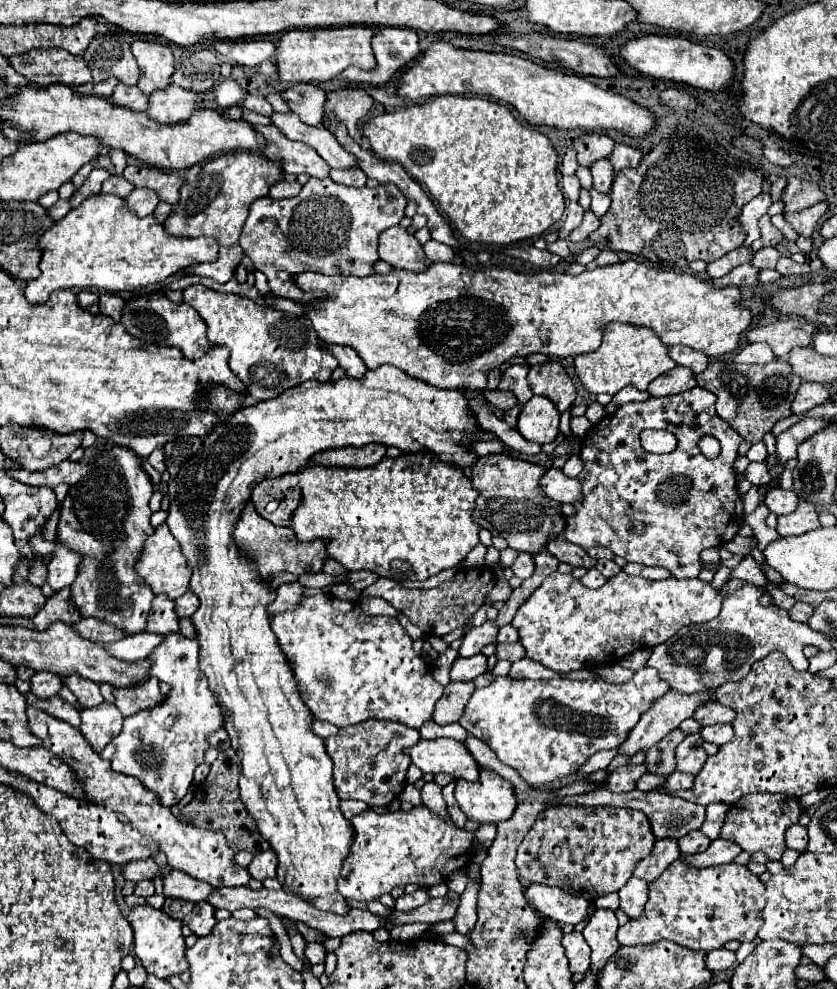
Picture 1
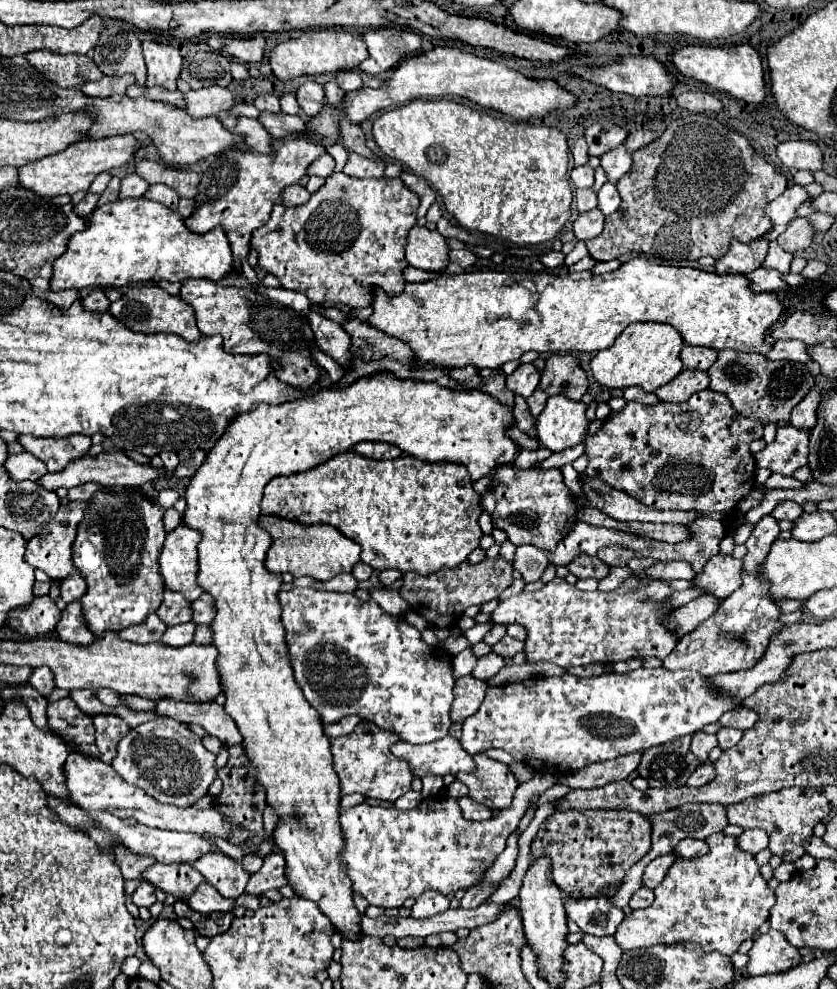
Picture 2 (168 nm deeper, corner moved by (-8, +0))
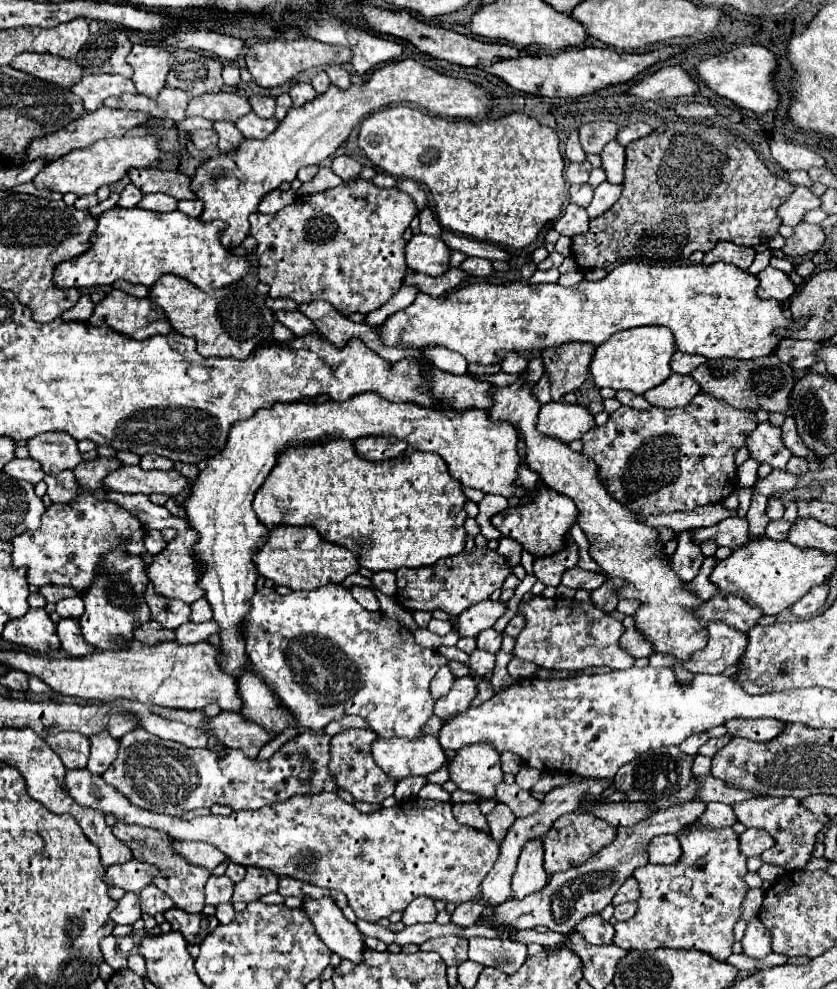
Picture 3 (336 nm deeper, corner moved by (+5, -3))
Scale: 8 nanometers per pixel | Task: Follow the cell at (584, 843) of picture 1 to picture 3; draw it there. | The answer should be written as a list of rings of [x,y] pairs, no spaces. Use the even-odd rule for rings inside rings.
[[[564,814],[560,816],[552,828],[548,830],[548,834],[542,838],[544,844],[544,870],[552,876],[556,872],[566,872],[574,866],[584,864],[588,858],[596,856],[602,848],[606,848],[608,844],[614,842],[618,828],[610,826],[608,822],[600,820],[600,818],[592,818],[592,814]]]

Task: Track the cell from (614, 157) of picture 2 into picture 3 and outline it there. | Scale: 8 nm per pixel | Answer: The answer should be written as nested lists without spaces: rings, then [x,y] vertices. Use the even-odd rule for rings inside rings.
[[[610,142],[604,146],[602,154],[602,170],[606,172],[606,180],[610,184],[620,184],[624,178],[624,148],[618,142]]]

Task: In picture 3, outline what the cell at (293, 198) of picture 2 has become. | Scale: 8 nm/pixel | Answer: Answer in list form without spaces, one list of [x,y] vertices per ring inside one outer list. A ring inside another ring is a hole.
[[[274,190],[270,194],[266,194],[258,206],[258,212],[262,214],[276,214],[278,210],[282,210],[284,206],[292,204],[296,198],[296,192],[294,190],[288,190],[288,192],[282,192],[282,190]]]

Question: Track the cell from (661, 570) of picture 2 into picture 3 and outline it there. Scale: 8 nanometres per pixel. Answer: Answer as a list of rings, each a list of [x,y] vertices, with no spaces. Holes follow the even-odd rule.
[[[680,532],[678,534],[678,548],[676,552],[670,556],[670,570],[684,580],[684,582],[690,582],[698,576],[700,572],[700,566],[704,562],[704,554],[700,550],[698,544],[694,544],[690,538],[688,538],[690,532]]]

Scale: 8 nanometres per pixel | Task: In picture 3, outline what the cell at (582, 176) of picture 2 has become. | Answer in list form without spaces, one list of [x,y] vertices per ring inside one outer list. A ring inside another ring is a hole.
[[[580,162],[580,164],[568,164],[564,176],[568,184],[586,184],[588,182],[588,174],[590,174],[592,166],[588,162]]]

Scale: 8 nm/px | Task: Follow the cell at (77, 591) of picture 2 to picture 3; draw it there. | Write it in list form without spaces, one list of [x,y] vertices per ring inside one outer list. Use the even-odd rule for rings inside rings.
[[[80,596],[62,598],[60,602],[56,602],[56,612],[62,618],[80,618],[80,614],[84,612],[84,602]]]

